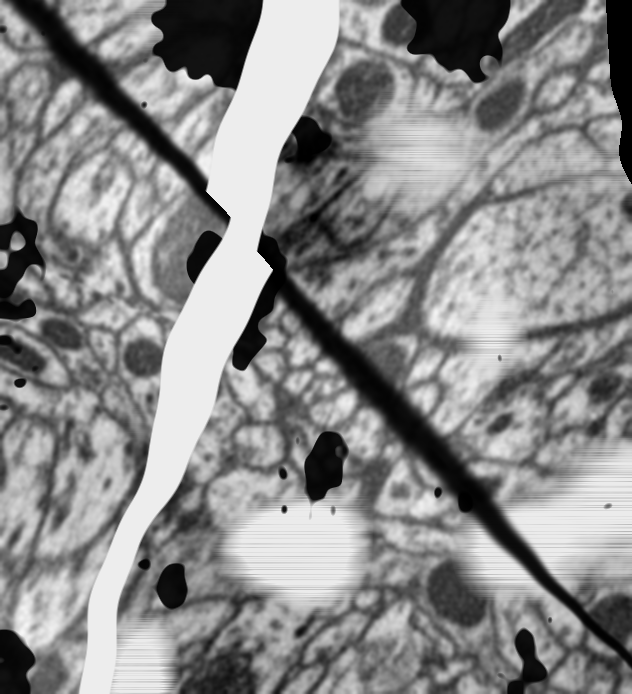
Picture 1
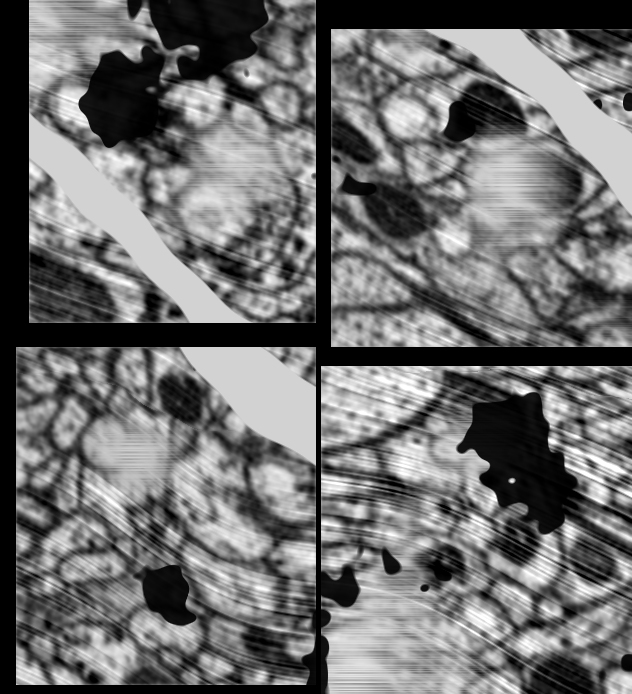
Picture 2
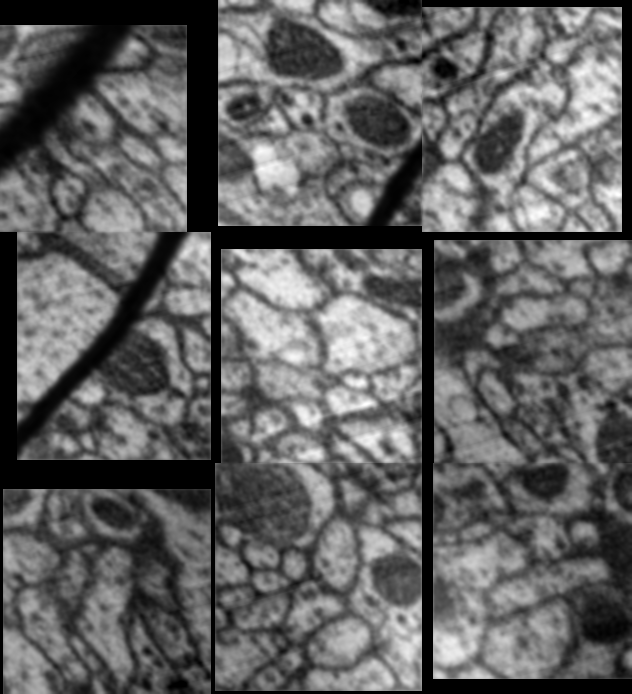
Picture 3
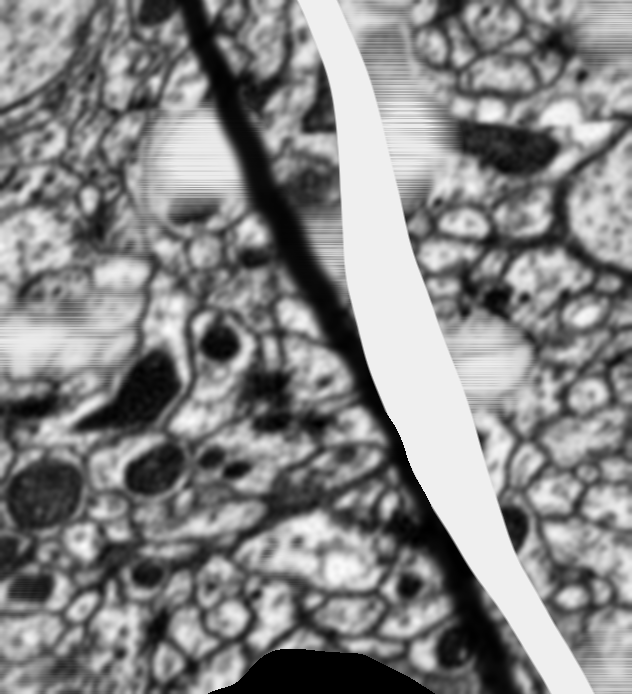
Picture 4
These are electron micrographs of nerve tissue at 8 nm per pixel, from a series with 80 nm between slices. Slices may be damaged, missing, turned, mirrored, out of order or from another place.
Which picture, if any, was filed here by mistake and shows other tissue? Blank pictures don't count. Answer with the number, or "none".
none

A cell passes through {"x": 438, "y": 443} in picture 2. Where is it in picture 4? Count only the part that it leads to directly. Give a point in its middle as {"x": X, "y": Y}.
{"x": 588, "y": 310}

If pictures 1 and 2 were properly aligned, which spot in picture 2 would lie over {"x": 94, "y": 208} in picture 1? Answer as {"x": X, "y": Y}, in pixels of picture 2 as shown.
{"x": 223, "y": 232}

